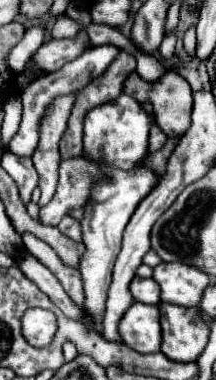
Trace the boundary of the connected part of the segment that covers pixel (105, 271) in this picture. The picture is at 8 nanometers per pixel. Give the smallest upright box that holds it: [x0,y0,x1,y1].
[81,168,157,332]

